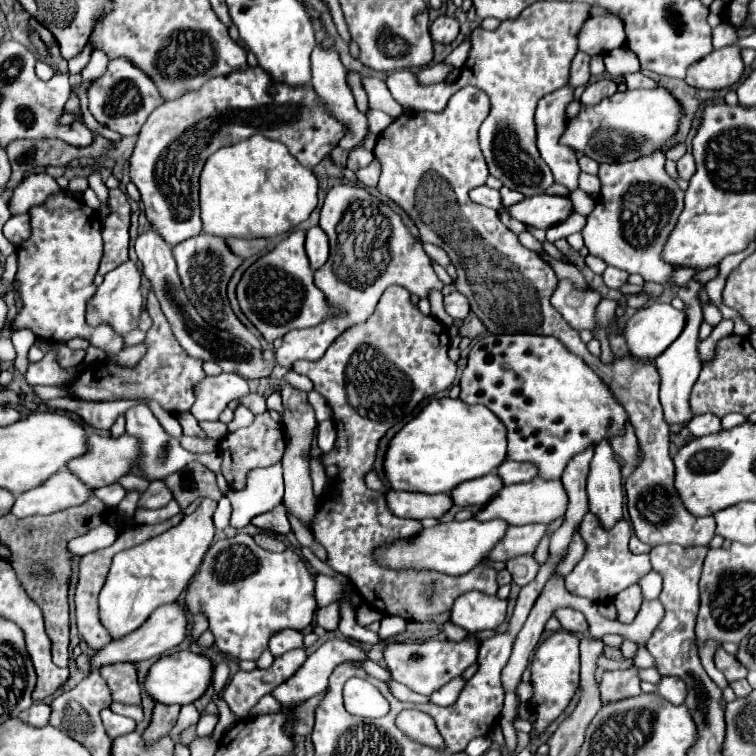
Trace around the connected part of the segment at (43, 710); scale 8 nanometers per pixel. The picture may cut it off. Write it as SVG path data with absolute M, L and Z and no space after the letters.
M34 702L32 708L20 712L18 720L22 720L24 724L30 724L30 726L46 726L48 724L48 718L50 718L50 706L48 704L42 704L42 702Z

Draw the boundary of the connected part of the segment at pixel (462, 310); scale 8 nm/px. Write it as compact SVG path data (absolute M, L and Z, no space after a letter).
M452 292L450 296L446 296L446 298L444 298L444 306L446 306L446 312L448 312L452 318L464 320L464 318L470 314L470 304L468 304L466 296L460 294L460 292Z

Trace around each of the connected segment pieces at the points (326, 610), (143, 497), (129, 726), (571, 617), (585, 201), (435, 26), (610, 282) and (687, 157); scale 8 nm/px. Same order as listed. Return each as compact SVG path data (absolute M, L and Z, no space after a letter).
M332 602L316 612L316 624L326 630L336 630L340 622L340 604Z
M152 482L146 492L140 494L136 508L162 508L172 500L172 492L164 486L164 482Z
M104 708L104 710L100 712L100 716L102 716L102 722L104 722L106 734L108 734L110 738L124 736L124 734L132 732L134 726L136 726L134 720L126 718L126 716L120 716L120 714L114 714L110 708Z
M560 608L560 612L554 612L554 616L558 618L560 626L568 632L588 632L588 622L578 610Z
M576 188L576 192L572 192L570 198L572 198L572 202L574 202L574 210L580 212L582 216L588 216L588 214L592 212L592 208L594 208L594 200L592 200L584 190Z
M438 16L430 26L430 34L432 34L434 42L450 44L458 36L458 22L450 16Z
M610 266L610 268L606 268L606 270L604 270L602 278L604 278L604 284L606 284L608 288L620 290L620 286L628 280L628 272L618 270L618 268L612 268L612 266Z
M686 152L686 154L678 160L678 174L680 174L680 178L690 180L690 178L692 178L692 174L694 174L694 170L696 170L694 156L692 156L690 152Z

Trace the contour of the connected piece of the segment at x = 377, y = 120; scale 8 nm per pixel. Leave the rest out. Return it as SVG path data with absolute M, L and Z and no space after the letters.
M368 110L366 118L368 118L368 128L370 128L372 134L380 134L394 120L392 116L388 116L384 112L378 112L378 110Z

